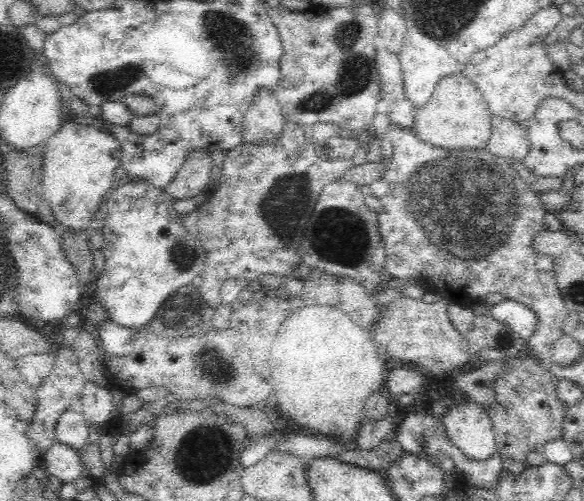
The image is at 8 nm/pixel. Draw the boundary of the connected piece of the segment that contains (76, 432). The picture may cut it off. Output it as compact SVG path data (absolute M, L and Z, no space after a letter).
M78 408L65 411L55 427L54 442L67 445L78 452L83 449L89 439L90 428Z

